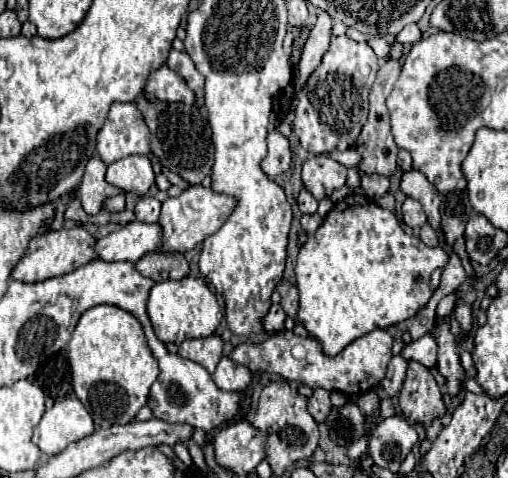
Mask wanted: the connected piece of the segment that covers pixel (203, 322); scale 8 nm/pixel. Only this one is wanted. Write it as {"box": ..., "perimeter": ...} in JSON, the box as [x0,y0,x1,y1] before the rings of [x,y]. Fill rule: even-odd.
{"box":[148,275,222,345],"perimeter":[[[190,275],[178,281],[156,283],[150,289],[148,315],[158,339],[164,343],[176,343],[176,345],[180,345],[186,339],[214,335],[222,319],[220,307],[216,303],[214,293],[208,289],[208,283],[202,277],[190,277]]]}

